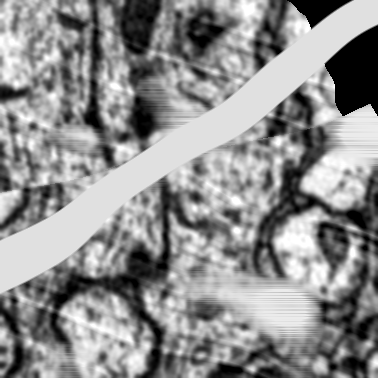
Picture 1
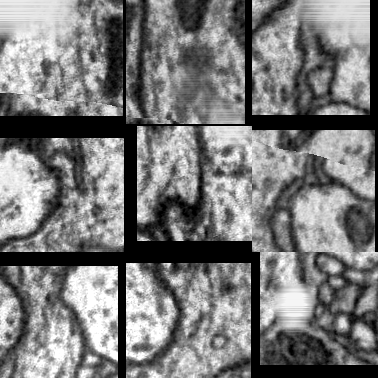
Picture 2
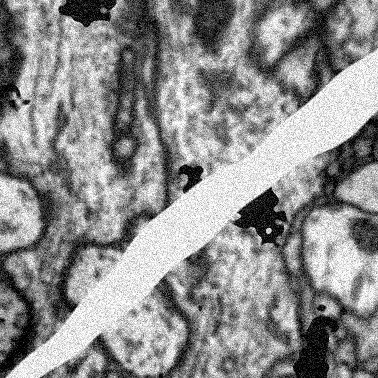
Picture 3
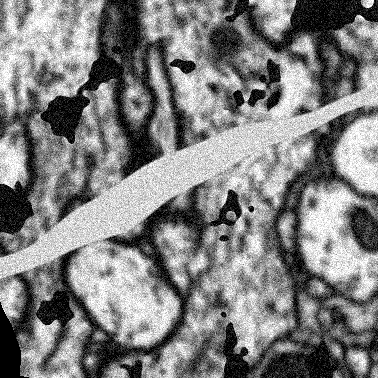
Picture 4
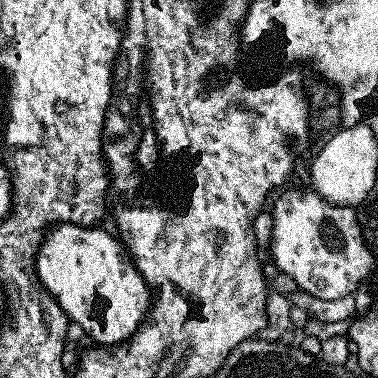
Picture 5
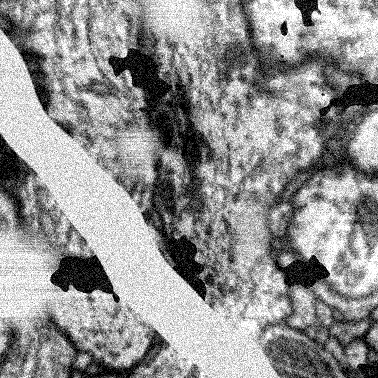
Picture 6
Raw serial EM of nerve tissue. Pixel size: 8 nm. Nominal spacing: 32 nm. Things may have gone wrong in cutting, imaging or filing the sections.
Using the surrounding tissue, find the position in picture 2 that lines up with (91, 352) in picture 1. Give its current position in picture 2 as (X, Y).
(105, 325)

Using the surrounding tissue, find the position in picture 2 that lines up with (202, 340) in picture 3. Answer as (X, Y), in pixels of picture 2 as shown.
(192, 320)

